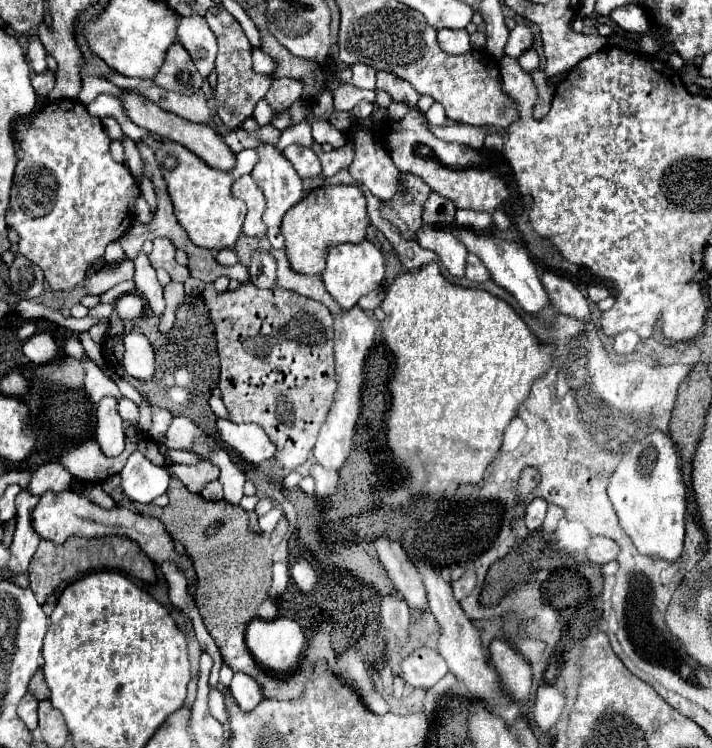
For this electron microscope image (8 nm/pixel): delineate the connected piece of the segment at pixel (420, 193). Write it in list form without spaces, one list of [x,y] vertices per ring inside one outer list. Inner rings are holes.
[[[402,174],[406,182],[406,194],[392,198],[392,202],[382,202],[382,216],[398,226],[404,238],[414,238],[416,230],[422,226],[422,206],[430,194],[430,186],[414,174]]]

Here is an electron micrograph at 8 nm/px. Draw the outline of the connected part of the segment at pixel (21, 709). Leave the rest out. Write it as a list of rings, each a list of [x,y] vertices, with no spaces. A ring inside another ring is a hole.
[[[30,692],[24,694],[24,698],[18,706],[18,716],[30,728],[30,732],[34,732],[38,728],[38,700]]]

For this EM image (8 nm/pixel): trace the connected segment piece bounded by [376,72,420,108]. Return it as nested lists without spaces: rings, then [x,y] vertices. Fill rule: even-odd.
[[[378,72],[378,90],[384,90],[392,96],[394,102],[408,102],[410,108],[416,108],[418,102],[418,92],[402,78],[390,74],[390,72]]]

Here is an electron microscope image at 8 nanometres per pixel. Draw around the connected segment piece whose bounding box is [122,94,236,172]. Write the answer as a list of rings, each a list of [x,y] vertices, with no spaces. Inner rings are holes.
[[[126,94],[126,96],[122,96],[122,104],[124,104],[126,114],[130,116],[130,120],[136,126],[146,128],[148,132],[154,132],[154,134],[158,134],[158,136],[162,136],[166,140],[174,140],[174,142],[186,146],[200,160],[204,160],[210,168],[218,168],[222,172],[228,172],[228,170],[232,170],[236,166],[236,154],[224,144],[222,136],[218,136],[210,126],[206,126],[206,124],[194,124],[194,122],[188,122],[188,120],[176,116],[176,114],[170,114],[170,112],[158,108],[148,98],[138,96],[138,94]]]

